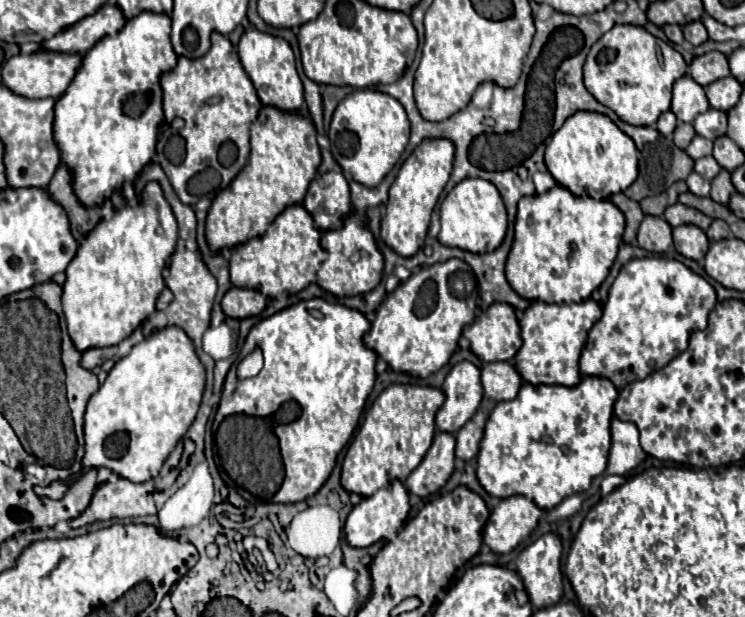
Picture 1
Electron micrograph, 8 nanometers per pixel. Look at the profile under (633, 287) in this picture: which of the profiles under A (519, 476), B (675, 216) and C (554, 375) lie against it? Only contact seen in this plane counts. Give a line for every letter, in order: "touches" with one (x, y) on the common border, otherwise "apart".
A: touches (603, 377)
B: apart
C: touches (584, 343)

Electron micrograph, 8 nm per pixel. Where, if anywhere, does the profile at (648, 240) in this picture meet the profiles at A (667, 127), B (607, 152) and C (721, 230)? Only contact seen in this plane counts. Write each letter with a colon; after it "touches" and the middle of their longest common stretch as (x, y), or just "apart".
A: apart
B: apart
C: apart

